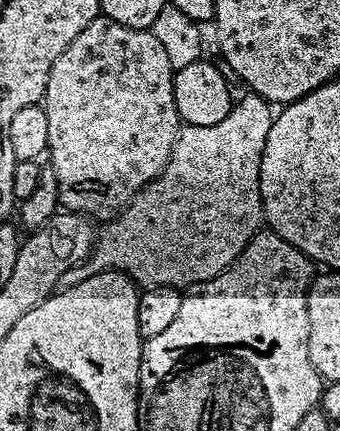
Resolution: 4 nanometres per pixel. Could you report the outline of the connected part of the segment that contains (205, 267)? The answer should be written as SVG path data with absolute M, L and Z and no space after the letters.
M248 91L245 97L235 102L230 111L230 115L226 115L226 119L222 119L222 123L218 123L214 127L194 127L193 125L184 125L181 128L178 139L174 143L174 151L170 155L170 159L166 163L163 173L152 182L147 190L146 197L156 201L156 205L160 209L164 209L164 213L168 217L124 217L128 215L120 215L115 219L109 220L104 230L99 230L98 236L94 241L94 248L88 255L86 264L81 263L73 267L71 276L79 279L81 277L93 277L95 273L103 273L105 269L119 269L120 272L128 274L133 281L137 283L147 283L149 286L158 285L174 285L177 287L192 287L202 281L209 281L211 277L216 277L223 269L228 268L245 247L248 241L261 228L262 225L262 202L260 200L260 164L262 163L262 151L266 147L266 135L272 126L272 118L274 116L273 106L258 94Z

